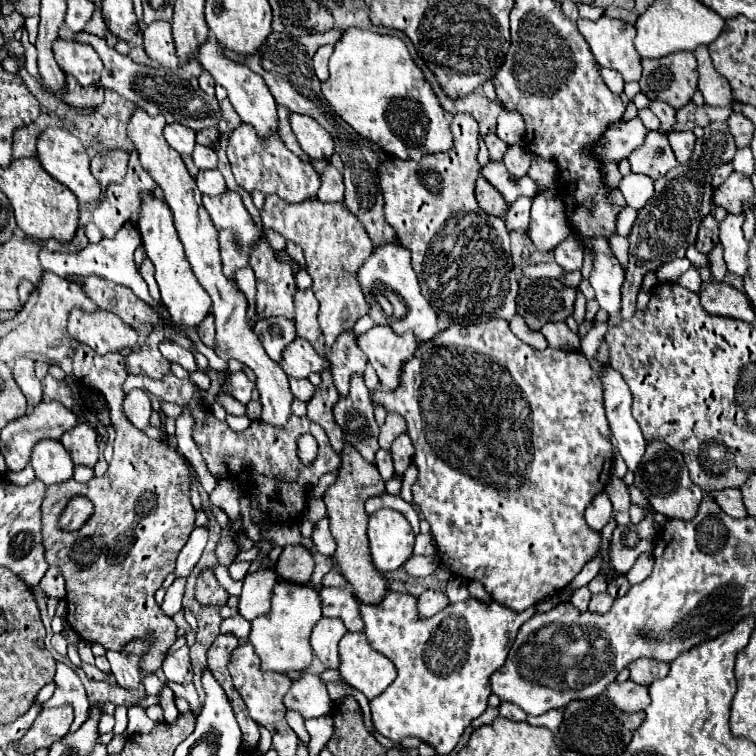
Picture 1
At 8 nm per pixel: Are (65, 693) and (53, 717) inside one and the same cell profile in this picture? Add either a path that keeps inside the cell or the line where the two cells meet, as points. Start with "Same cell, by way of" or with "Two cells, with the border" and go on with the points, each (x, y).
Two cells, with the border (43, 709), (47, 707), (57, 708), (66, 704), (71, 704), (74, 709), (74, 721), (72, 723), (72, 726), (70, 727), (69, 732)

